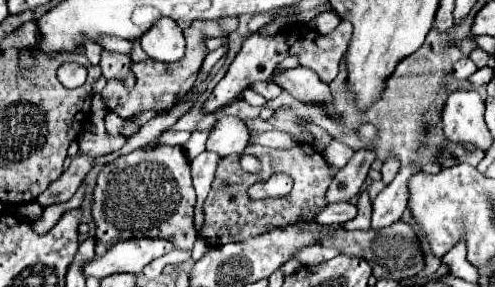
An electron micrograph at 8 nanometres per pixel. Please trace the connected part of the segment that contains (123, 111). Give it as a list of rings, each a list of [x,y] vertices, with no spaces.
[[[223,17],[223,19],[215,19],[215,21],[195,21],[195,23],[189,23],[185,29],[183,29],[183,35],[187,39],[187,49],[183,59],[175,61],[175,63],[153,63],[153,59],[147,59],[147,61],[131,61],[131,73],[137,77],[137,83],[135,87],[125,87],[125,83],[119,79],[109,79],[105,89],[101,91],[101,97],[103,97],[103,103],[107,109],[111,109],[113,113],[117,113],[119,117],[131,117],[139,111],[147,111],[147,109],[153,109],[153,111],[167,111],[171,109],[175,103],[181,101],[181,97],[185,93],[191,91],[195,79],[197,79],[197,73],[201,69],[201,61],[205,59],[207,55],[207,47],[205,47],[205,39],[211,39],[211,37],[225,37],[229,35],[231,31],[235,31],[237,27],[237,19],[235,17]]]

